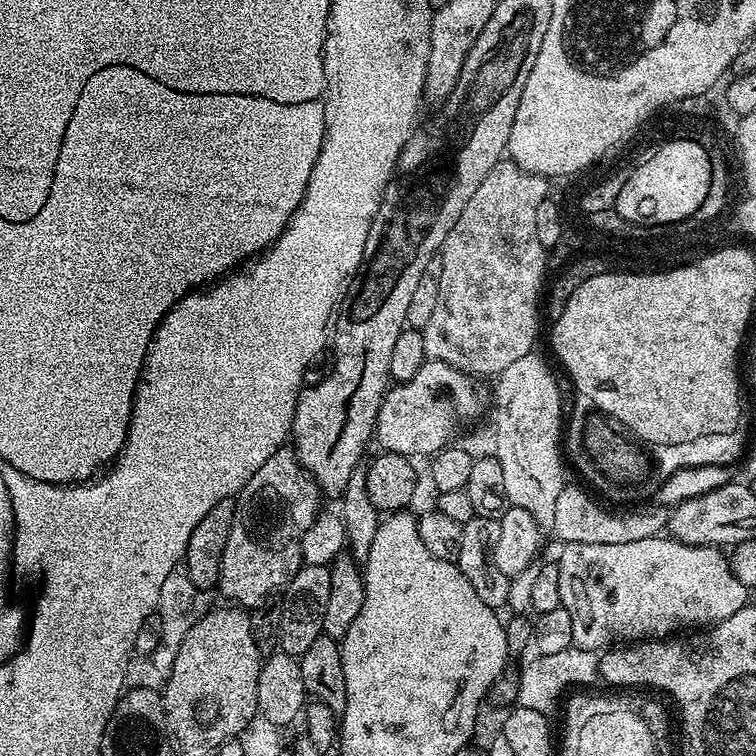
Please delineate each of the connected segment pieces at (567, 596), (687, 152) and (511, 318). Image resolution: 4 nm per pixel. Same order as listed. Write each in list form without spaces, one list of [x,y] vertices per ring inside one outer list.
[[[661,534],[642,538],[642,542],[618,542],[617,544],[564,544],[561,547],[558,563],[560,566],[560,602],[564,609],[570,614],[574,622],[574,634],[572,642],[575,647],[586,650],[587,652],[599,653],[617,642],[643,642],[649,638],[668,638],[673,635],[675,628],[692,628],[695,624],[704,624],[700,626],[711,626],[719,624],[721,620],[730,618],[730,614],[738,614],[749,603],[750,589],[743,584],[732,566],[727,555],[723,556],[719,547],[713,546],[703,548],[697,544],[683,544],[680,540],[674,540],[667,535]]]
[[[671,144],[661,150],[658,156],[649,160],[636,176],[629,179],[627,185],[623,187],[623,196],[620,196],[620,211],[633,220],[676,219],[677,216],[691,212],[696,204],[705,199],[707,192],[713,191],[713,187],[708,183],[708,161],[700,148],[694,144]]]
[[[501,162],[493,166],[490,174],[486,174],[486,178],[482,178],[482,186],[478,186],[478,190],[474,190],[474,194],[468,197],[464,209],[455,213],[450,234],[444,239],[444,246],[438,253],[438,259],[442,264],[442,274],[441,281],[438,282],[437,306],[434,309],[434,314],[430,317],[430,322],[422,329],[424,334],[424,355],[427,359],[446,362],[474,378],[481,378],[480,376],[495,378],[500,375],[502,370],[506,370],[506,366],[518,362],[518,358],[522,358],[527,352],[533,351],[537,347],[535,345],[536,331],[540,328],[540,312],[536,309],[536,303],[539,300],[541,303],[542,300],[540,287],[544,284],[546,251],[542,246],[542,242],[538,242],[538,233],[534,230],[534,217],[538,215],[538,206],[542,206],[542,202],[549,199],[548,184],[549,181],[543,176],[535,176],[532,172],[522,170],[517,164]]]

